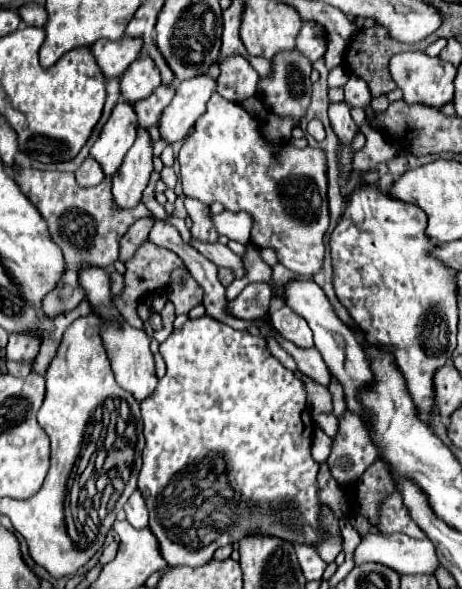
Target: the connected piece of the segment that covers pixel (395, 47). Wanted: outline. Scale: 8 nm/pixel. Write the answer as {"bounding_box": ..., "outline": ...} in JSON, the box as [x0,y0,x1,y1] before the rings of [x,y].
{"bounding_box":[347,25,423,97],"outline":[[[373,25],[369,29],[359,31],[357,39],[351,41],[347,63],[349,69],[363,77],[373,93],[373,97],[379,97],[387,91],[393,91],[397,85],[393,85],[393,79],[389,77],[389,59],[395,53],[401,51],[419,51],[423,45],[401,45],[399,41],[393,41],[387,33],[387,29],[381,29],[381,25]]]}

